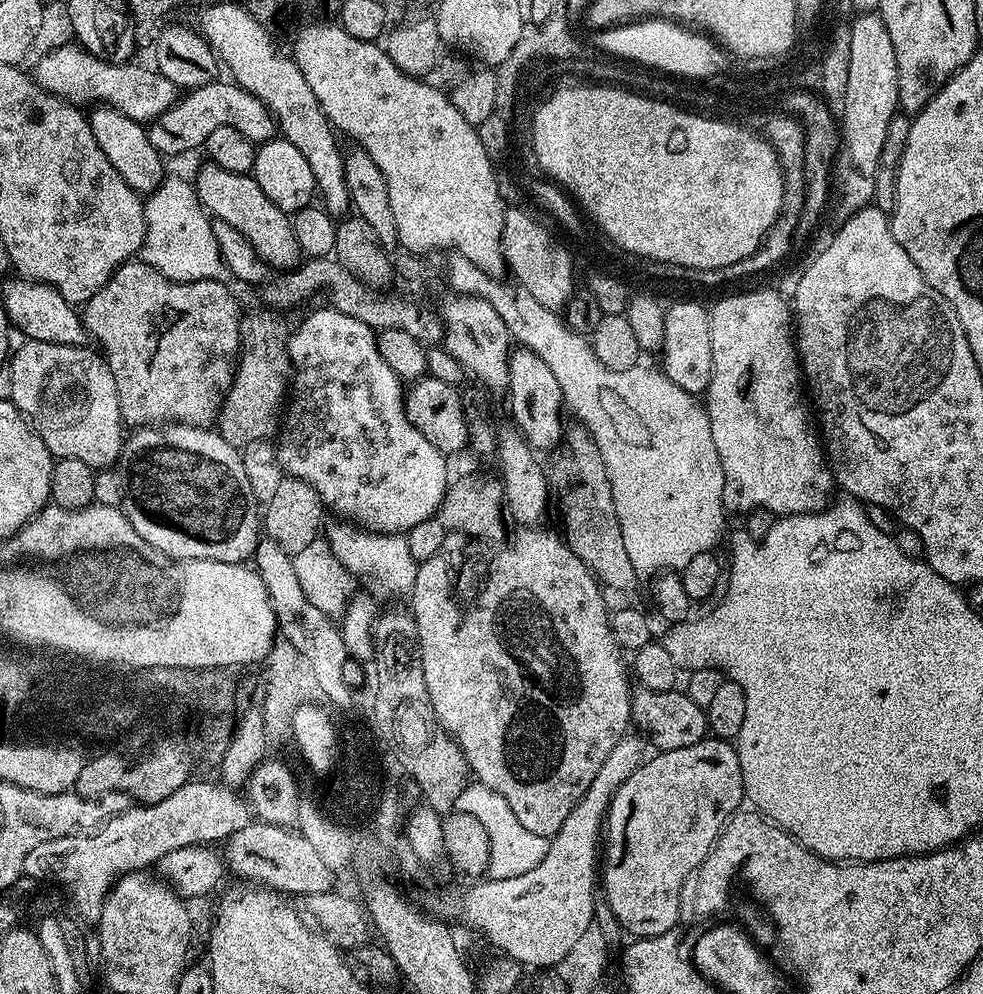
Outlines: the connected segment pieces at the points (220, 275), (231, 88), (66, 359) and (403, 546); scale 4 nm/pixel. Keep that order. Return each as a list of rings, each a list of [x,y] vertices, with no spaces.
[[[165,175],[159,188],[144,200],[144,217],[148,233],[142,252],[154,261],[159,272],[178,282],[229,279],[222,250],[218,250],[218,242],[214,242],[213,217],[200,203],[191,179]]]
[[[215,80],[207,83],[206,86],[189,89],[158,119],[151,121],[148,137],[161,155],[169,158],[180,152],[199,149],[205,145],[209,134],[221,126],[236,128],[255,144],[264,143],[277,135],[277,122],[272,112],[260,99],[255,98],[235,81],[222,81]]]
[[[25,339],[24,345],[16,352],[11,353],[10,367],[12,369],[12,404],[24,415],[32,428],[42,438],[42,442],[52,451],[53,457],[65,460],[66,458],[78,458],[78,462],[86,462],[94,470],[108,470],[119,461],[120,453],[124,450],[126,439],[126,425],[120,414],[118,402],[118,386],[114,382],[114,374],[110,370],[107,360],[99,351],[91,352],[91,347],[79,344],[55,344],[54,342],[38,342],[37,340]]]
[[[351,522],[327,525],[326,539],[338,562],[356,578],[368,580],[367,591],[380,602],[392,602],[395,596],[407,597],[414,586],[418,561],[411,556],[404,534],[377,534],[361,530]]]

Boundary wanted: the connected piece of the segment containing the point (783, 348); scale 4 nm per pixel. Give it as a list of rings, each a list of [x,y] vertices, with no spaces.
[[[756,288],[753,292],[724,296],[710,308],[714,358],[706,407],[714,450],[718,450],[718,462],[722,462],[724,506],[729,513],[763,510],[782,517],[823,512],[830,503],[828,495],[834,489],[826,453],[814,431],[814,424],[812,428],[808,421],[810,408],[802,387],[802,365],[796,351],[794,312],[789,301],[777,289],[776,292],[772,288]]]

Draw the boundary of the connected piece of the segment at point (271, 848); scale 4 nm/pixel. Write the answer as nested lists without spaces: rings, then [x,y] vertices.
[[[253,820],[242,830],[232,832],[224,847],[227,869],[246,879],[243,881],[268,887],[288,896],[313,896],[333,891],[335,887],[335,869],[323,863],[310,841],[296,830]]]

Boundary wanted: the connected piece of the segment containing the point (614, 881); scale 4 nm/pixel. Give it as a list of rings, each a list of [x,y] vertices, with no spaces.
[[[705,738],[694,742],[694,746],[652,755],[612,795],[602,827],[602,900],[613,911],[619,927],[624,932],[633,932],[631,935],[636,938],[665,936],[677,927],[680,891],[688,875],[690,880],[716,845],[720,829],[746,800],[742,766],[735,747],[727,740]]]

